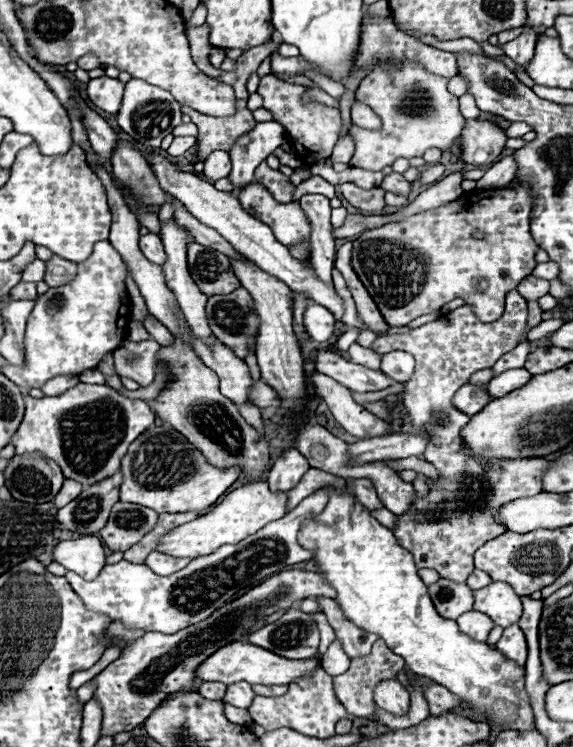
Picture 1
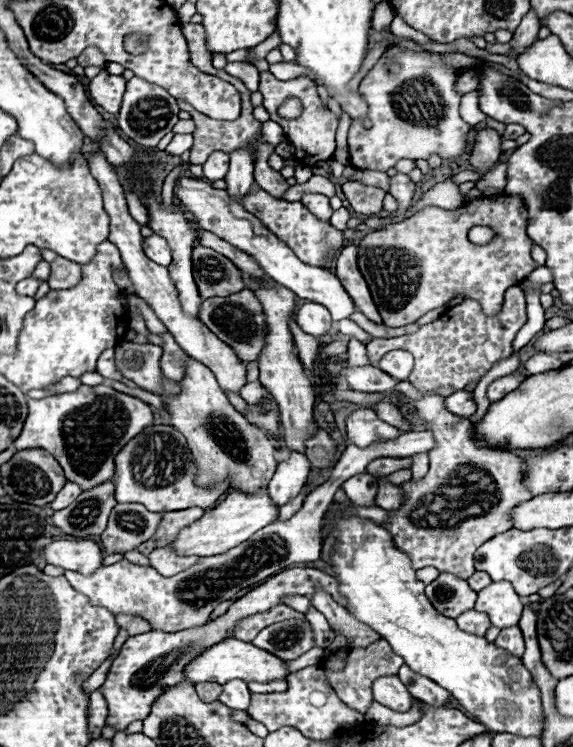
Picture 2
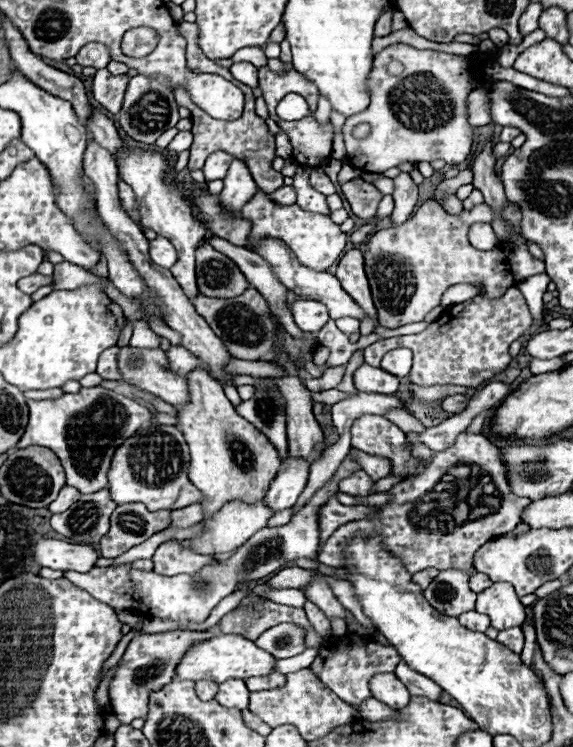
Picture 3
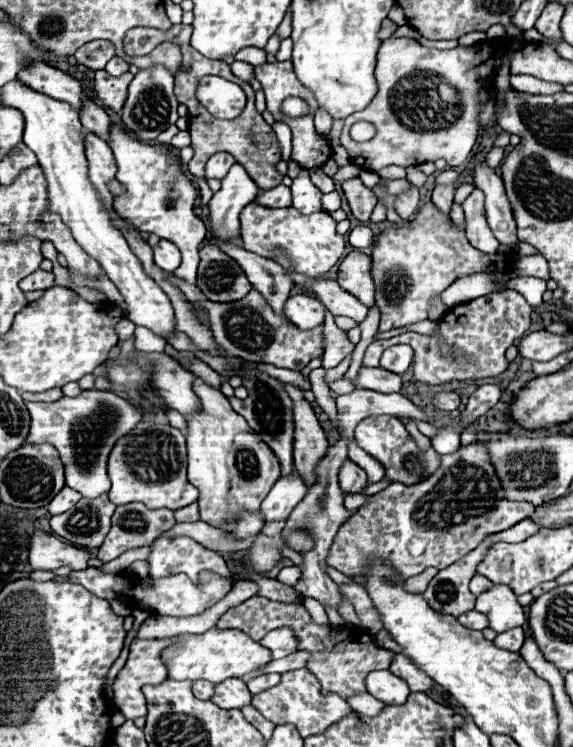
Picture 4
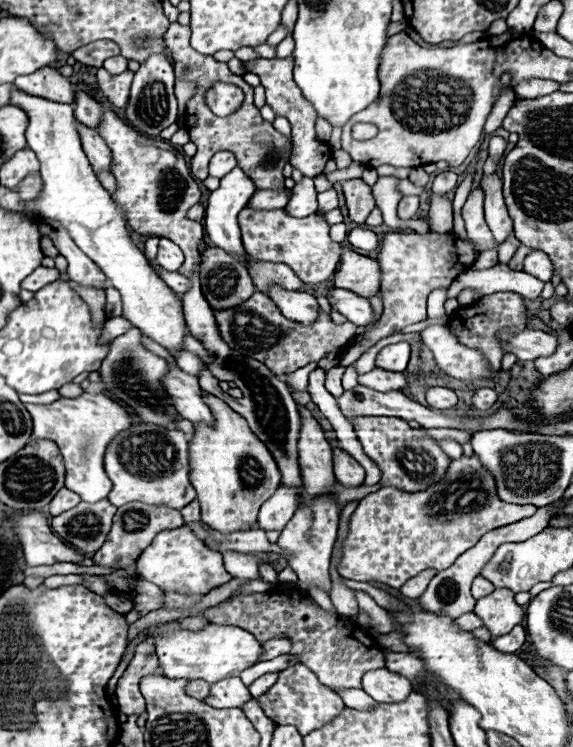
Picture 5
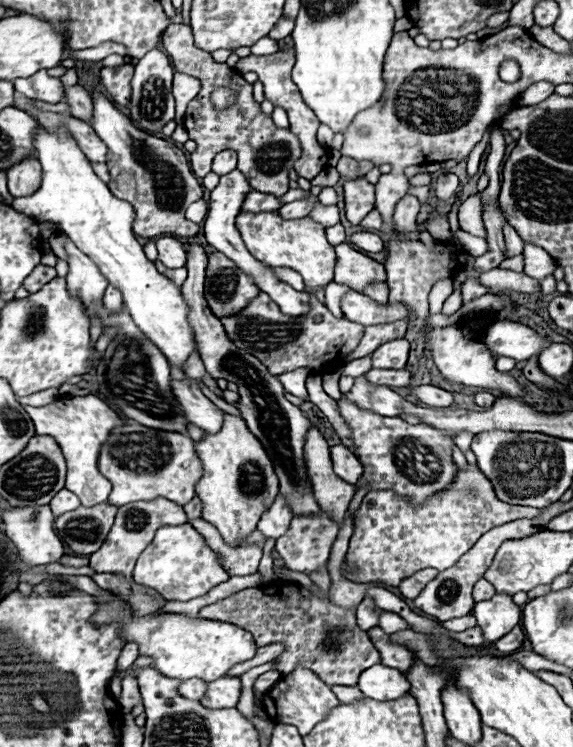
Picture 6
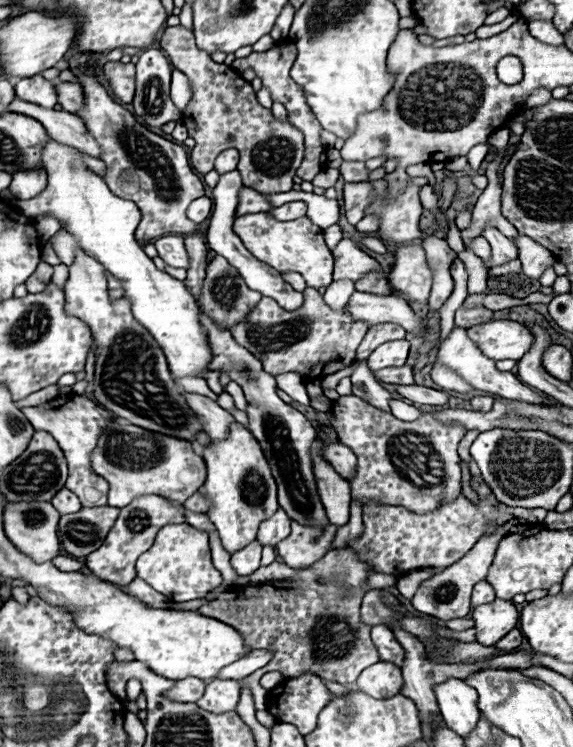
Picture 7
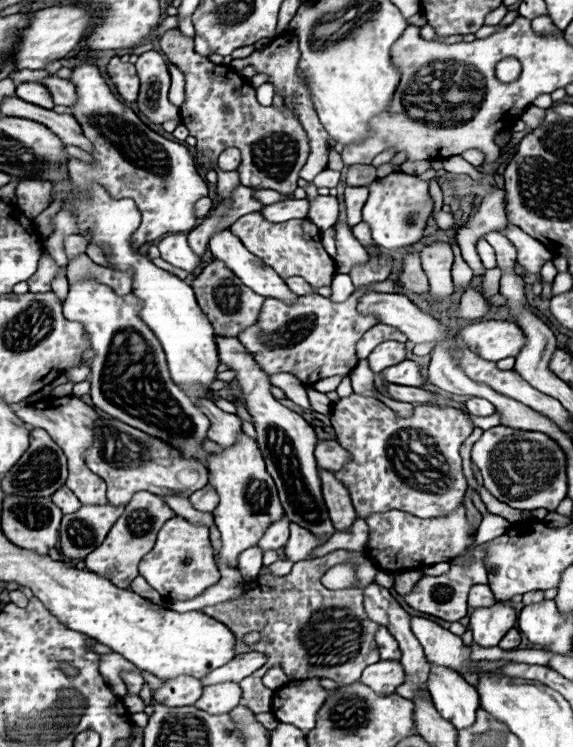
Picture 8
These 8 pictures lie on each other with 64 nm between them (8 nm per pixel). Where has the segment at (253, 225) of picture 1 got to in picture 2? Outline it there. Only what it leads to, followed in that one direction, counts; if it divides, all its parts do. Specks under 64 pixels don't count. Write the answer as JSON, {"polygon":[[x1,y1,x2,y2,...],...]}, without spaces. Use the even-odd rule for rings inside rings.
{"polygon":[[180,178,174,188,174,196,188,208,188,212,194,214,200,228,214,232,216,236,230,242,232,246,248,252,252,258,256,258,256,262,266,270,266,274,272,280,276,280,280,286,292,290,298,298,326,306,332,314,332,320,350,318,356,312,352,298,348,296,348,292,344,290,344,286,332,272,328,272,324,268,312,268,312,266,300,262,296,258,296,254,282,240,276,240,276,236,272,236,272,232,264,232,264,228,260,228,260,222,256,222,254,216,248,216,248,212,244,212,244,208,236,200,232,200,224,190,214,190,204,180]]}

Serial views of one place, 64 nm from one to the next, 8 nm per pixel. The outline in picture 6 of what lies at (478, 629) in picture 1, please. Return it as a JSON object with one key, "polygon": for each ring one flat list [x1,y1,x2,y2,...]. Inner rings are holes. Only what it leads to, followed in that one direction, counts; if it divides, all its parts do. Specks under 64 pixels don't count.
{"polygon":[[468,614,468,616,456,618,456,620,446,620,442,626,448,628,448,630,454,630,454,632,462,632,462,630,474,628,474,626,476,626,476,618,474,618,472,614]]}

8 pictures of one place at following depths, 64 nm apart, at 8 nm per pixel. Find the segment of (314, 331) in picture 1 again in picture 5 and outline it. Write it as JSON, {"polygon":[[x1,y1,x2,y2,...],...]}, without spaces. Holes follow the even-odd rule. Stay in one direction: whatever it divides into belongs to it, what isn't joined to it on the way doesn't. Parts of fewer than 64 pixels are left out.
{"polygon":[[278,284,268,286,268,296,272,302,280,308,280,312,288,320,298,320,302,324,310,324,318,316,318,302,316,296,308,292,296,292,296,290,286,290]]}

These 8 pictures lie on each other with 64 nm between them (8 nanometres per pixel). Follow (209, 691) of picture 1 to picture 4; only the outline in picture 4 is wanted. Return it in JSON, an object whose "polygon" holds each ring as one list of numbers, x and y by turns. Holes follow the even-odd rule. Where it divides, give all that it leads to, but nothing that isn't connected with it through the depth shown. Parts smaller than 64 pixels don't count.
{"polygon":[[194,680,192,694,200,700,210,700,212,698,212,688,214,688,214,684,210,684,206,680]]}

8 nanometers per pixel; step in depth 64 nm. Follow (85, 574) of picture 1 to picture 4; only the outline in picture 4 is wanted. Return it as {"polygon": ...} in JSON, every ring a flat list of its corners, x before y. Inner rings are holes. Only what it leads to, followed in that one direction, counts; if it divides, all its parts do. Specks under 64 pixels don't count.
{"polygon":[[40,528,32,532,28,542,28,562,36,570,54,570,60,566,72,566,74,570,88,568,88,552,84,552,82,548,72,548]]}

